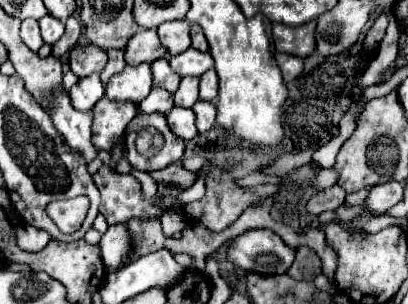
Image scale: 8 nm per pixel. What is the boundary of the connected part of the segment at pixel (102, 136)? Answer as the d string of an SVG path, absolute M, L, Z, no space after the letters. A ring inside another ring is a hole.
M104 96L98 100L98 104L94 104L92 112L92 144L98 150L110 150L114 144L124 140L128 122L138 114L138 104L122 104L120 100L106 100Z

